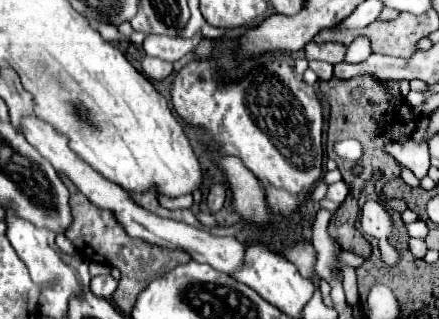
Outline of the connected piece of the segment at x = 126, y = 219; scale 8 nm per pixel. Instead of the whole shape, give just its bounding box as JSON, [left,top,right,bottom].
[21,116,245,274]

